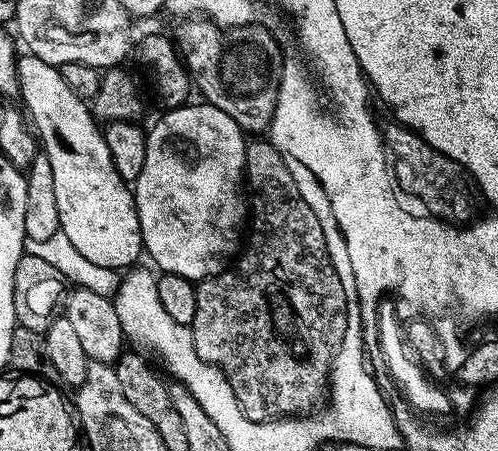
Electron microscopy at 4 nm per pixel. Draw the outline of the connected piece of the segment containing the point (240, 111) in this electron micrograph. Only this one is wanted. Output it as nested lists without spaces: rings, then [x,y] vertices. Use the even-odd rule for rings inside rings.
[[[188,17],[174,34],[175,42],[178,44],[179,54],[182,56],[185,66],[188,68],[190,78],[197,92],[201,91],[203,98],[210,105],[222,109],[245,132],[260,131],[267,132],[274,117],[276,108],[276,94],[280,88],[280,69],[282,66],[282,48],[276,41],[276,36],[264,27],[234,27],[231,28],[232,47],[224,40],[225,32],[217,27],[207,17]]]

